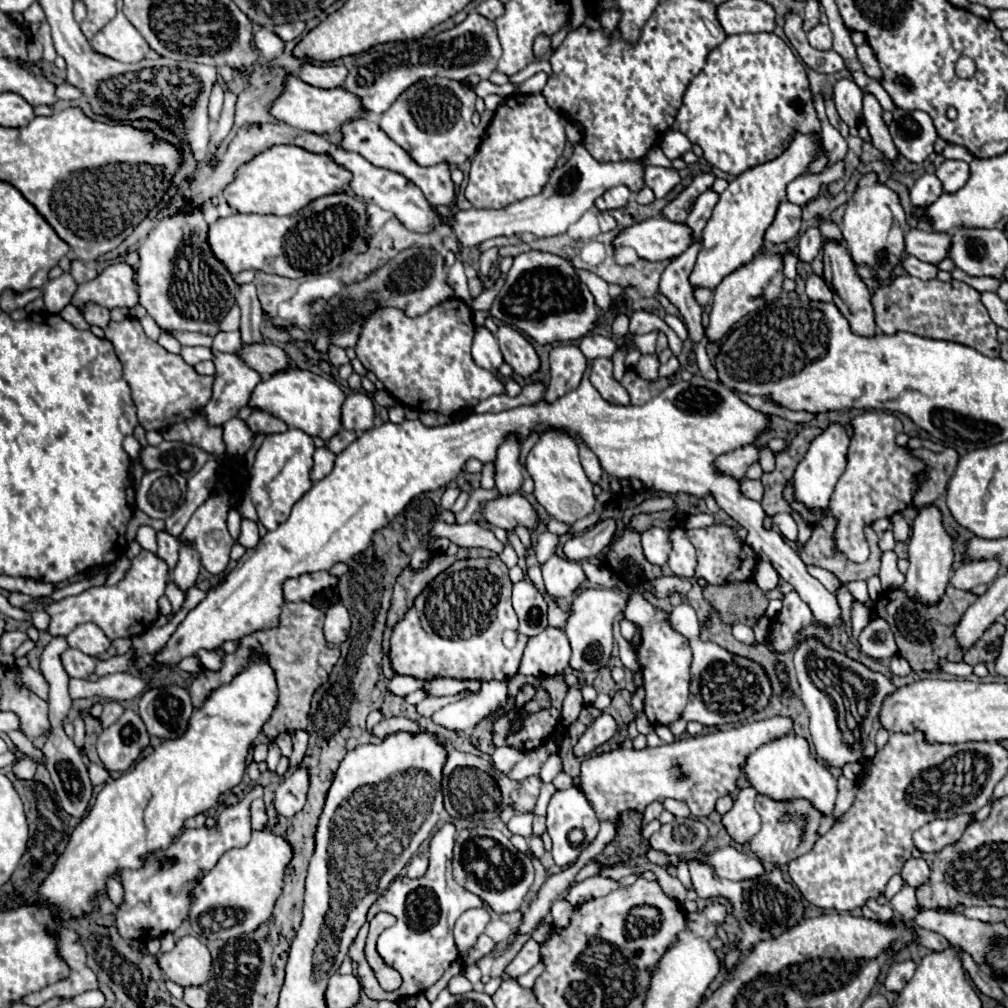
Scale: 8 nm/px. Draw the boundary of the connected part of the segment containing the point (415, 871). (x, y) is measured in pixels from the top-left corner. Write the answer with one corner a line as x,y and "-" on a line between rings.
422,852
416,854
410,860
410,864
406,866
406,870
408,870
408,878
420,878
420,876
424,876
426,870
428,870
428,856
422,854

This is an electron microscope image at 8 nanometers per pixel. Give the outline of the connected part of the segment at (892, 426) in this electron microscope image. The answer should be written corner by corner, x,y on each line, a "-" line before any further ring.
866,412
856,416
852,426
854,436
848,448
848,466
836,484
828,514
838,518
838,550
844,552
852,562
864,562
868,560
864,526
878,518
890,518
894,512
902,512
912,504
918,488
916,474
924,470
924,464
912,458
906,448
896,446
894,438
898,432
902,432
902,422
894,414

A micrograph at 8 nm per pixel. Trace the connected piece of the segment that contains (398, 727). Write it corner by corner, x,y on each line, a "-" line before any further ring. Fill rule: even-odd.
384,718
372,728
372,734
378,736
378,738
384,738
384,736
388,736
392,732
402,732
402,730
418,732
420,726
416,722
412,722
412,720
408,720
408,718

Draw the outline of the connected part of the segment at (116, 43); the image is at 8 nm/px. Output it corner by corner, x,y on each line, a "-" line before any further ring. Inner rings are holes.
118,14
114,20
110,20
92,38
92,46
96,52
108,54
120,62
140,62
150,50
148,42
124,14

